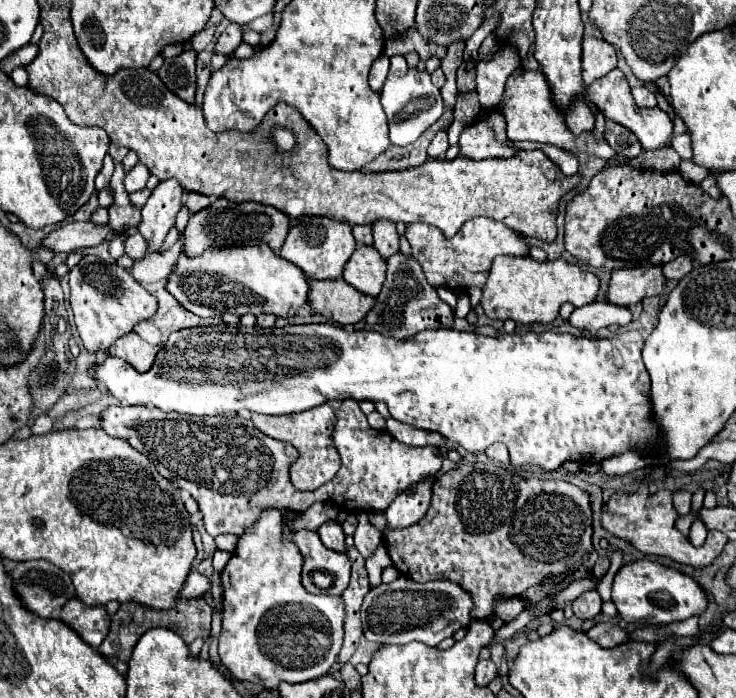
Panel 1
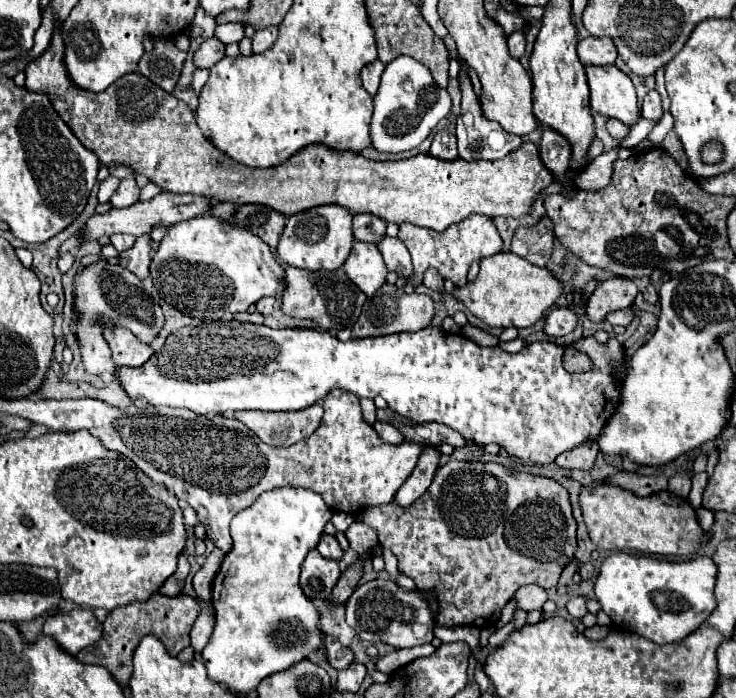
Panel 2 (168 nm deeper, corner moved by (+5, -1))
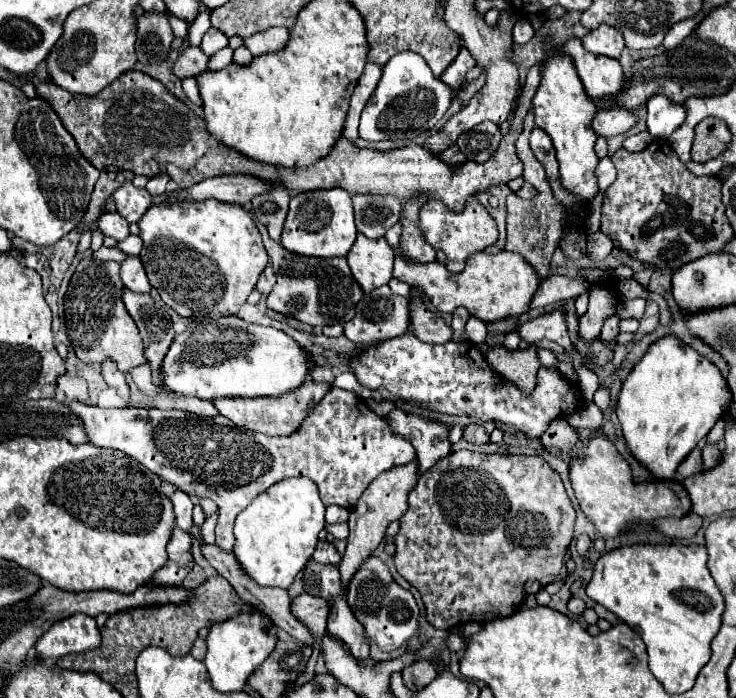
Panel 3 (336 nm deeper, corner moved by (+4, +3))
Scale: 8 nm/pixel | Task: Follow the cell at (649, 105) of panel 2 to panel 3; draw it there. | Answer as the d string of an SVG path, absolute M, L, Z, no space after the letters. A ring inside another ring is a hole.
M660 95L650 97L646 103L646 109L648 109L646 127L650 135L656 139L670 137L670 133L676 131L686 119L684 105L678 105L668 97L660 97Z

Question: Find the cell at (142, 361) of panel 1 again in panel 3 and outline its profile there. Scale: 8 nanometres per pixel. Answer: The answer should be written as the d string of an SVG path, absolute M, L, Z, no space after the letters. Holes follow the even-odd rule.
M86 257L78 263L64 297L64 323L68 339L80 361L92 365L102 363L104 359L112 359L122 373L146 363L138 327L126 311L122 295L124 283L120 279L120 263L94 261L92 257Z

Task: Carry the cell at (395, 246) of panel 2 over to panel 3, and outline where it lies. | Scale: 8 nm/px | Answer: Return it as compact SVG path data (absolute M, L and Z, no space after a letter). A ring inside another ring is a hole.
M396 249L394 277L408 285L420 285L424 295L440 313L452 313L456 307L466 307L472 317L478 317L486 323L526 313L532 301L532 293L540 285L536 271L518 253L514 255L508 251L500 251L496 255L484 251L474 253L468 257L466 269L462 273L448 273L448 269L438 261L426 265L410 265Z

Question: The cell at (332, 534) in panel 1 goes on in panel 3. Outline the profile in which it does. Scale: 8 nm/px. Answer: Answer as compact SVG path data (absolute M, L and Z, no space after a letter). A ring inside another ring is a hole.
M320 541L318 547L316 547L316 551L314 551L314 555L312 555L312 559L318 561L318 563L322 563L322 565L340 565L342 557L338 555L338 551L334 549L332 543Z

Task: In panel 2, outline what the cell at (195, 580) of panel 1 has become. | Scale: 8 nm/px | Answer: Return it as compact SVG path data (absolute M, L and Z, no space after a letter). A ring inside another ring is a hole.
M181 553L181 555L179 555L179 567L177 567L177 571L163 583L161 593L163 593L163 595L179 595L179 593L183 591L183 587L185 587L187 575L189 575L189 563L187 563L187 557Z

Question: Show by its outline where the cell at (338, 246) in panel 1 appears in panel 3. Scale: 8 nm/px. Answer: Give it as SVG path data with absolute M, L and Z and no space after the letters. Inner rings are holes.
M316 189L296 193L290 199L290 211L282 231L282 245L298 255L308 257L344 257L356 241L352 197L344 189Z

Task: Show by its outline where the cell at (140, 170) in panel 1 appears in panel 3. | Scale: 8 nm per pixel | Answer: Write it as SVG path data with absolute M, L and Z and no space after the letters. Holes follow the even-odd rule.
M124 183L114 191L114 203L116 203L116 211L128 223L138 223L140 217L146 213L148 205L152 203L152 197L146 189L134 187L132 183Z

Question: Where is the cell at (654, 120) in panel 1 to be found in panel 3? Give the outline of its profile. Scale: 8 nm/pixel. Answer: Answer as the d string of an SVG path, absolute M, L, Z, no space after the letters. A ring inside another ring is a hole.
M568 39L562 47L562 53L566 53L574 61L574 67L588 97L604 99L624 87L624 73L620 63L612 57L588 53L582 47L580 39Z

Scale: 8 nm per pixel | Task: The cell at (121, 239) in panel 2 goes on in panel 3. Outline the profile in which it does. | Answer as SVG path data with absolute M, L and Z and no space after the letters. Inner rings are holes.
M102 213L98 219L98 229L108 235L114 237L116 241L122 241L130 231L128 231L128 221L124 221L124 217L120 217L118 213Z

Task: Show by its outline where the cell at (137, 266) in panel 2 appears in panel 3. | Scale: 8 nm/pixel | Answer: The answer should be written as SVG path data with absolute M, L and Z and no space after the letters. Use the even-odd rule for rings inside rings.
M136 255L126 257L126 261L122 263L122 269L120 269L120 275L122 275L124 285L128 289L132 289L134 293L150 293L152 291L148 277L144 273L144 267Z

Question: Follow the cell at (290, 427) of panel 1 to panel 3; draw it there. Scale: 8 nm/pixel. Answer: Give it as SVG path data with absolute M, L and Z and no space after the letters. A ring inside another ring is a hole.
M306 379L298 389L288 391L278 397L216 397L212 399L214 407L218 409L220 415L230 419L234 425L240 425L250 431L258 431L270 437L282 437L294 433L298 425L302 425L304 417L312 411L312 405L320 403L320 399L328 393L332 385L328 383L318 383L312 379Z

